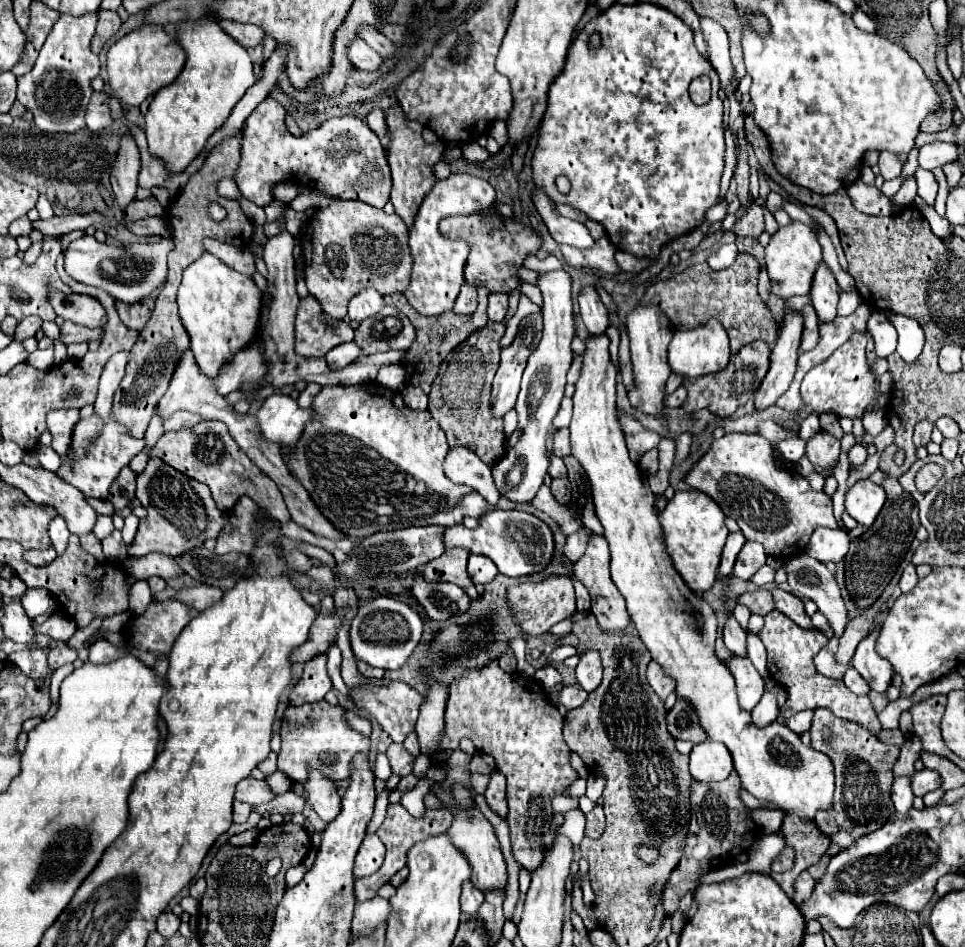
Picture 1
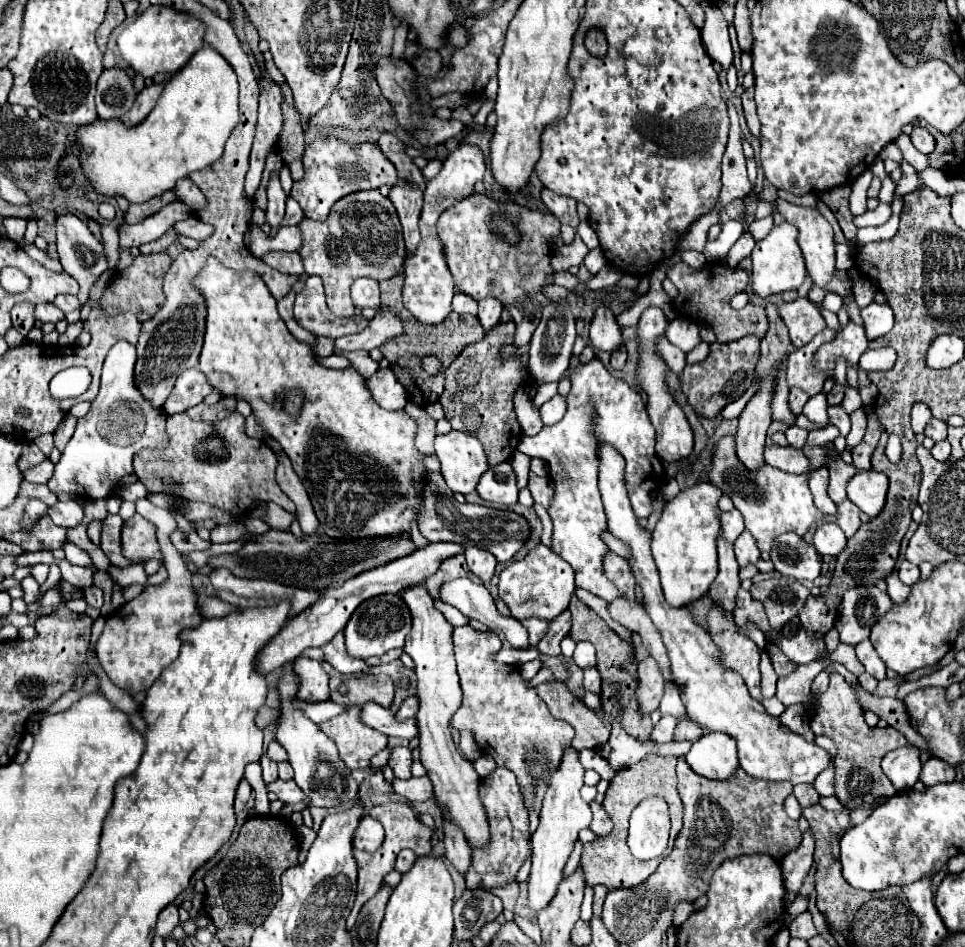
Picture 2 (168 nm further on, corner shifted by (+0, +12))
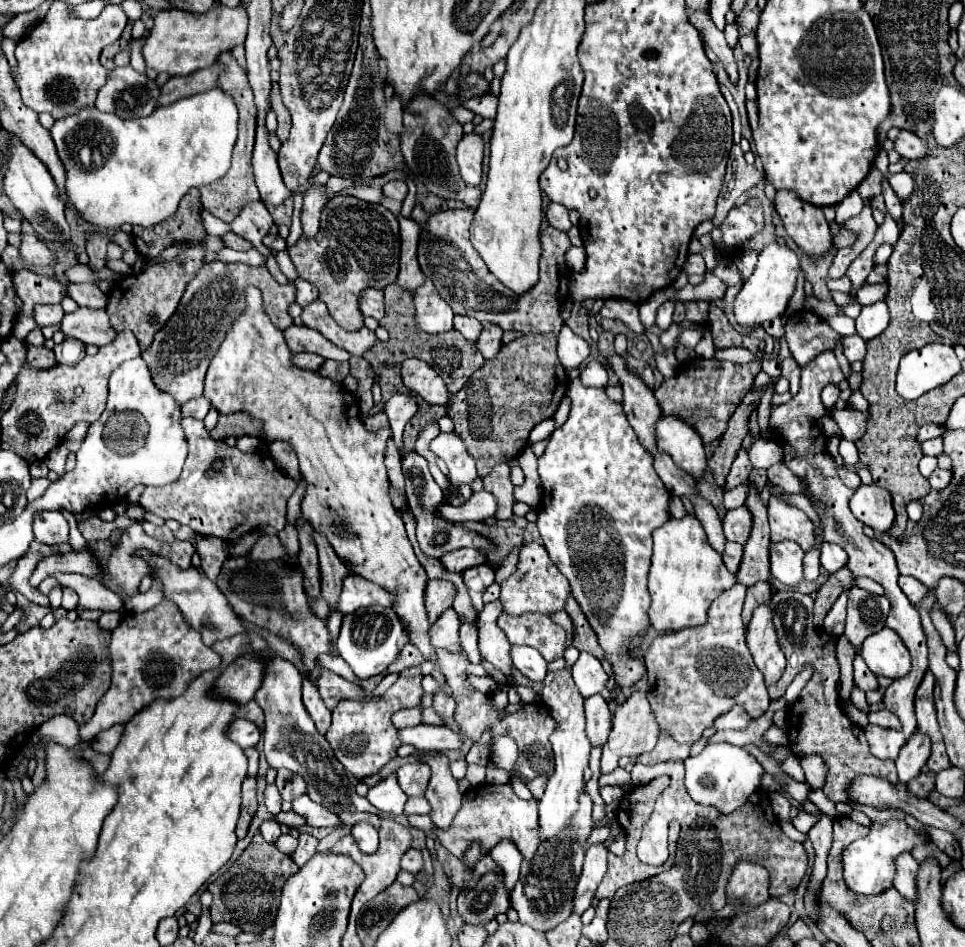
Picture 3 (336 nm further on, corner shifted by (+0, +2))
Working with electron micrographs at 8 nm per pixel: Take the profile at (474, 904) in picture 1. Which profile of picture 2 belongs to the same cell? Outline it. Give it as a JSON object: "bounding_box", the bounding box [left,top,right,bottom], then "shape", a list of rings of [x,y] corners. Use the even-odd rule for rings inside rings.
{"bounding_box":[443,813,471,875],"shape":[[[443,813],[443,843],[445,843],[445,857],[461,875],[465,875],[471,863],[471,847],[467,845],[463,831],[457,829],[457,825],[453,825],[451,819],[445,817],[445,813]]]}

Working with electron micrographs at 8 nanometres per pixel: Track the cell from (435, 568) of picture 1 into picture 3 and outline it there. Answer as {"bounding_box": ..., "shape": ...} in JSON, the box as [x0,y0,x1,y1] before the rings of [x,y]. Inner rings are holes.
{"bounding_box":[425,579,457,623],"shape":[[[435,579],[435,581],[427,583],[425,605],[427,605],[427,615],[429,615],[431,623],[435,623],[443,611],[453,607],[455,595],[457,595],[457,589],[447,579]]]}

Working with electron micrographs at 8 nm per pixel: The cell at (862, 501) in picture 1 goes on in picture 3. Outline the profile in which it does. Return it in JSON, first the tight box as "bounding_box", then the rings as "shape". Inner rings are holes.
{"bounding_box":[851,485,895,533],"shape":[[[861,485],[851,497],[851,513],[873,531],[885,533],[895,519],[895,511],[891,505],[891,495],[887,489],[877,485]]]}

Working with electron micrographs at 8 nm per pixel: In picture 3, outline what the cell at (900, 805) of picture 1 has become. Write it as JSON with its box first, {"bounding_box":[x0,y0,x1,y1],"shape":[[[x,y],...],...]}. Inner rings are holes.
{"bounding_box":[895,731,931,783],"shape":[[[915,731],[915,735],[911,735],[905,747],[901,747],[899,757],[895,759],[895,767],[901,783],[909,783],[921,773],[921,767],[929,759],[929,747],[931,747],[929,737],[921,735],[919,731]]]}

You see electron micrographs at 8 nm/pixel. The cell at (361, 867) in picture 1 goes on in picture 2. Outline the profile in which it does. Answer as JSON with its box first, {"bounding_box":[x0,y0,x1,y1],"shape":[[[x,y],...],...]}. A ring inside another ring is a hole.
{"bounding_box":[353,815,385,853],"shape":[[[365,815],[365,817],[361,817],[359,827],[355,829],[353,845],[355,845],[357,849],[361,849],[361,851],[373,853],[373,851],[379,849],[383,837],[385,837],[385,835],[383,835],[383,827],[381,827],[373,817]]]}

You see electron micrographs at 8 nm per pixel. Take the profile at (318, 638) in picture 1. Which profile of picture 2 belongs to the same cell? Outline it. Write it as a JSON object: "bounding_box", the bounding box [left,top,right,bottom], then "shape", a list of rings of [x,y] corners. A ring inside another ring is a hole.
{"bounding_box":[255,543,465,675],"shape":[[[429,543],[423,549],[413,551],[411,555],[405,555],[397,561],[391,561],[389,565],[381,565],[377,569],[365,571],[357,577],[351,577],[349,581],[345,581],[341,587],[333,587],[327,589],[319,601],[315,601],[309,609],[305,609],[303,613],[299,613],[297,617],[293,617],[257,655],[255,663],[257,663],[257,673],[259,675],[267,675],[279,667],[283,667],[285,663],[297,659],[307,647],[323,647],[327,641],[331,641],[339,631],[343,631],[343,627],[347,625],[351,613],[365,601],[371,599],[375,595],[383,595],[383,593],[401,593],[405,587],[409,585],[417,585],[421,581],[425,581],[429,575],[433,575],[439,565],[449,559],[455,557],[459,553],[465,551],[465,545],[461,543]]]}

